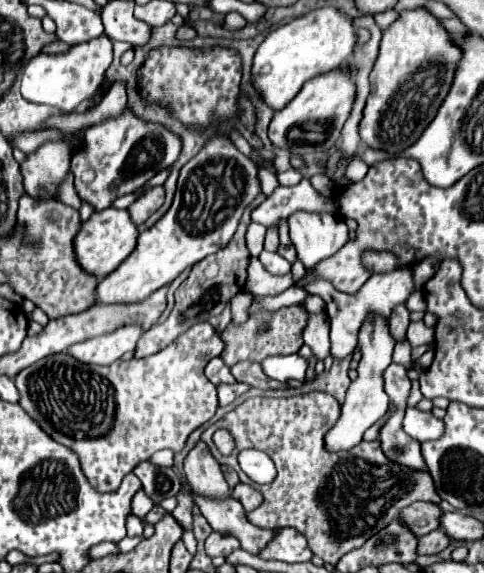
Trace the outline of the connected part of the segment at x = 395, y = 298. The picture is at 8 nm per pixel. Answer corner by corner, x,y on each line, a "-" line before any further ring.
402,267
396,269
392,273
374,274
370,279
360,287
360,291
356,295
346,295
340,293
332,287
330,281
312,281
304,287
308,293
320,295
326,301
326,313
330,319
330,343
332,343
332,357
346,357
350,355
356,345
358,345
358,329
366,317
368,311
374,313
382,313
386,317
390,317
392,305
404,303
408,299
408,295
414,291
414,283
412,283
412,271
410,267

